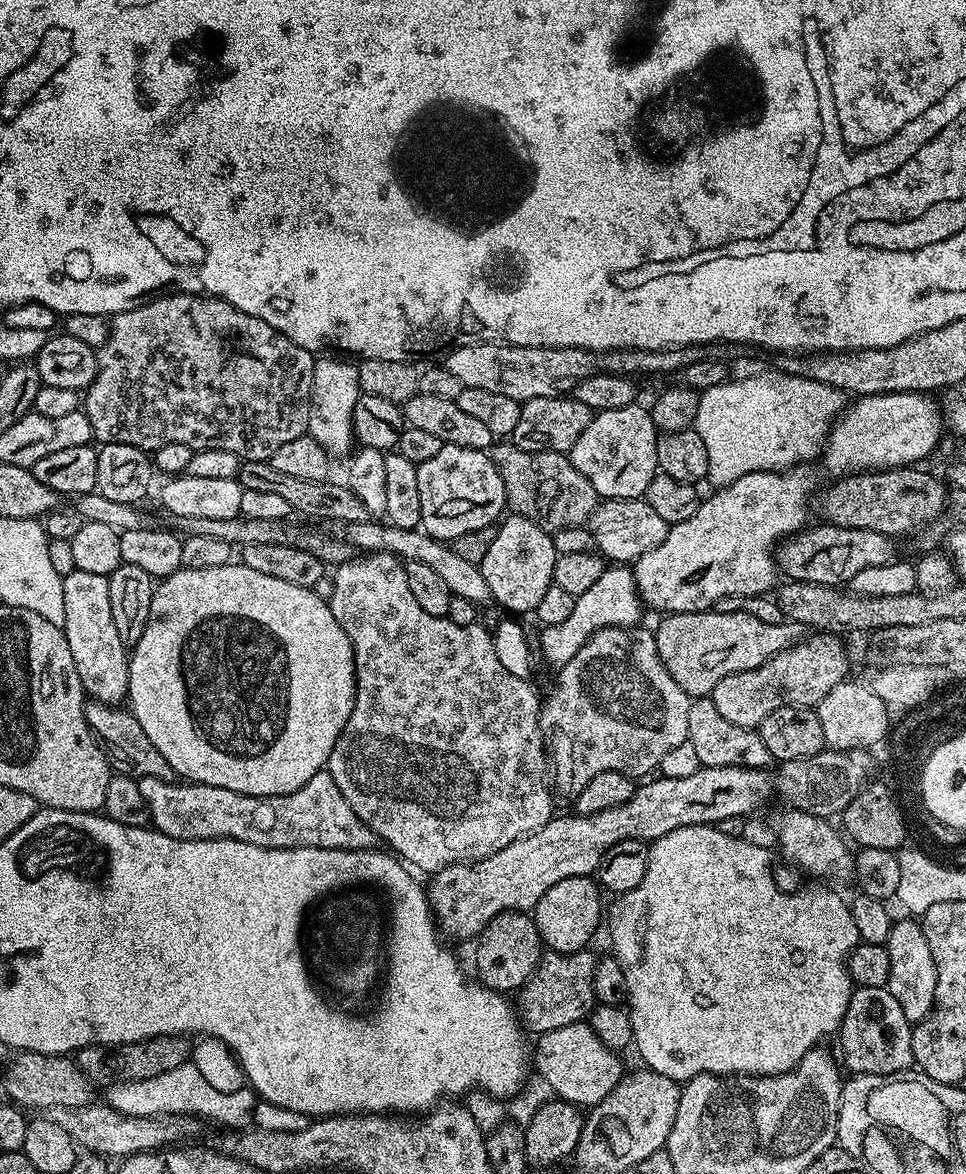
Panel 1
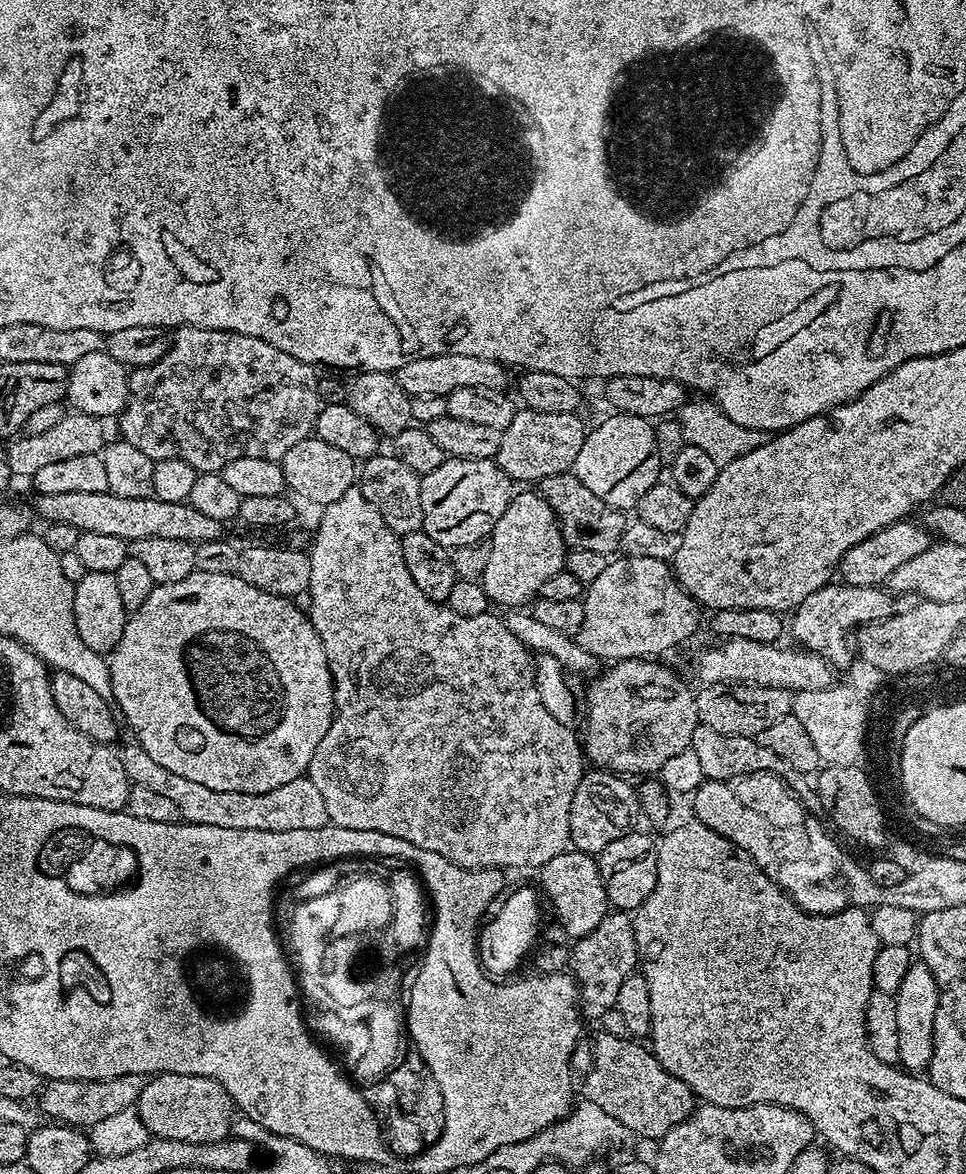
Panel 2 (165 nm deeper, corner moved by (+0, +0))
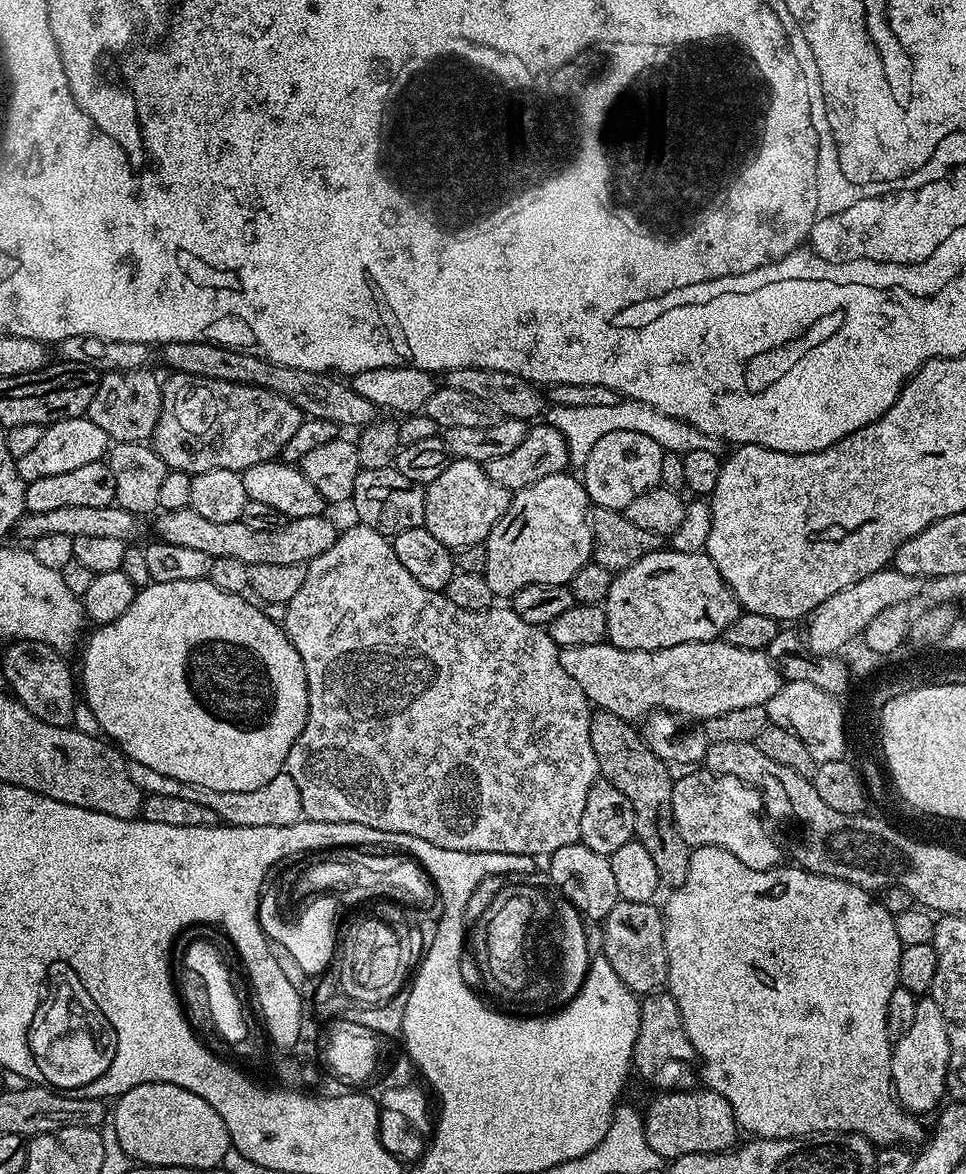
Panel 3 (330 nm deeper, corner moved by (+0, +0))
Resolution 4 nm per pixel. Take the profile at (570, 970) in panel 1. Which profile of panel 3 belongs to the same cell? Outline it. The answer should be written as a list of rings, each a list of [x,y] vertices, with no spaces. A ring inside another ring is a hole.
[[[616,901],[614,910],[602,921],[604,948],[602,954],[614,966],[614,974],[630,991],[647,994],[663,989],[668,982],[664,913],[652,902]]]

